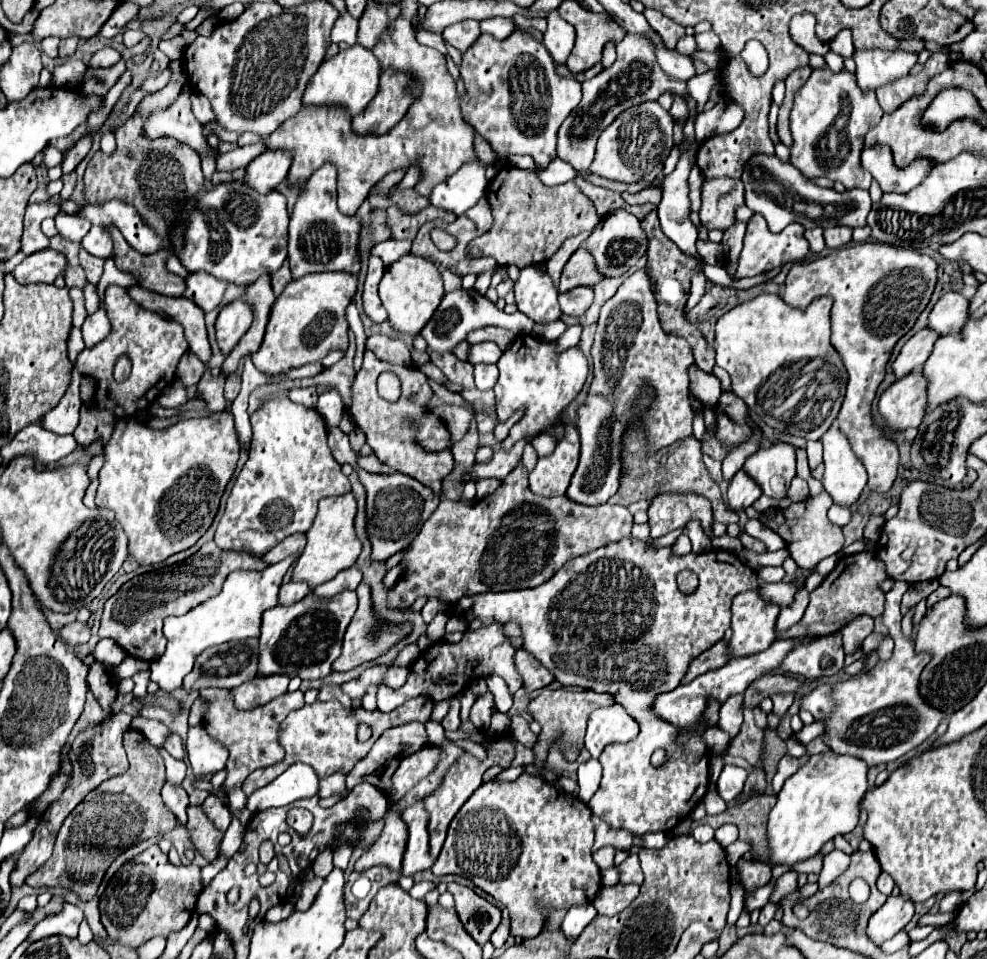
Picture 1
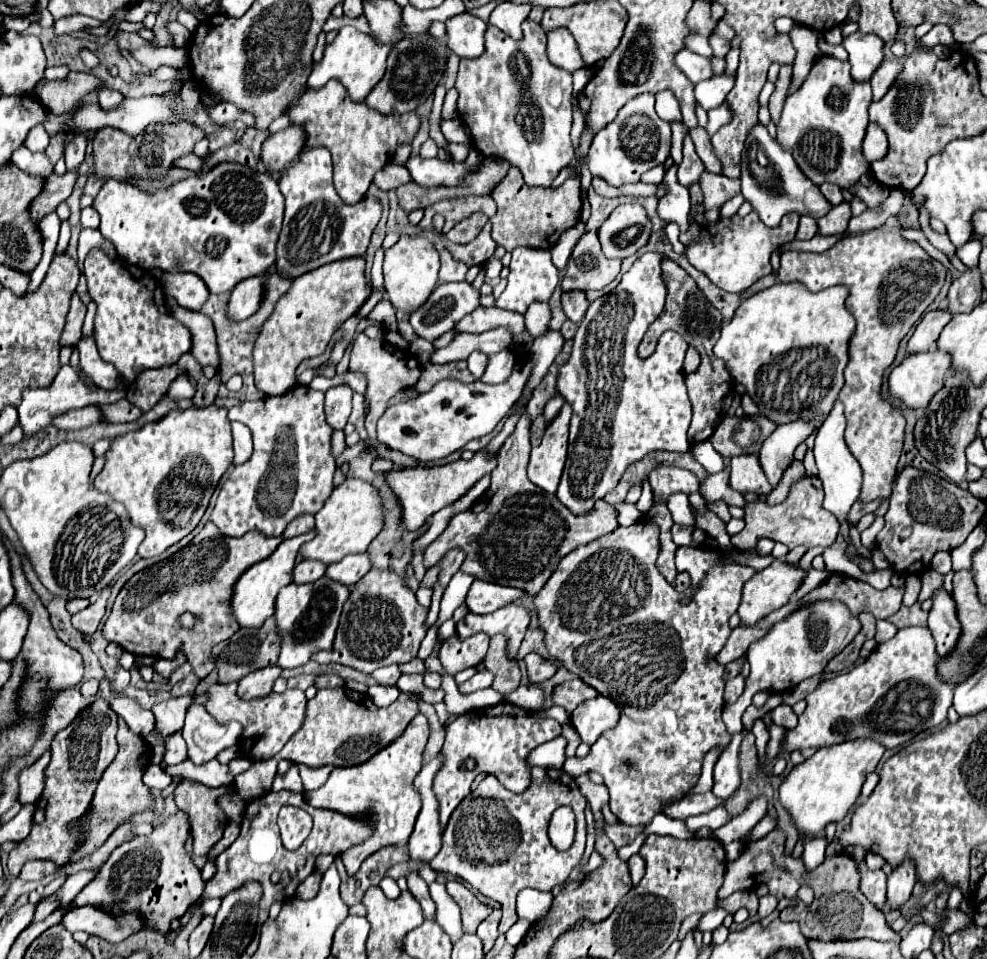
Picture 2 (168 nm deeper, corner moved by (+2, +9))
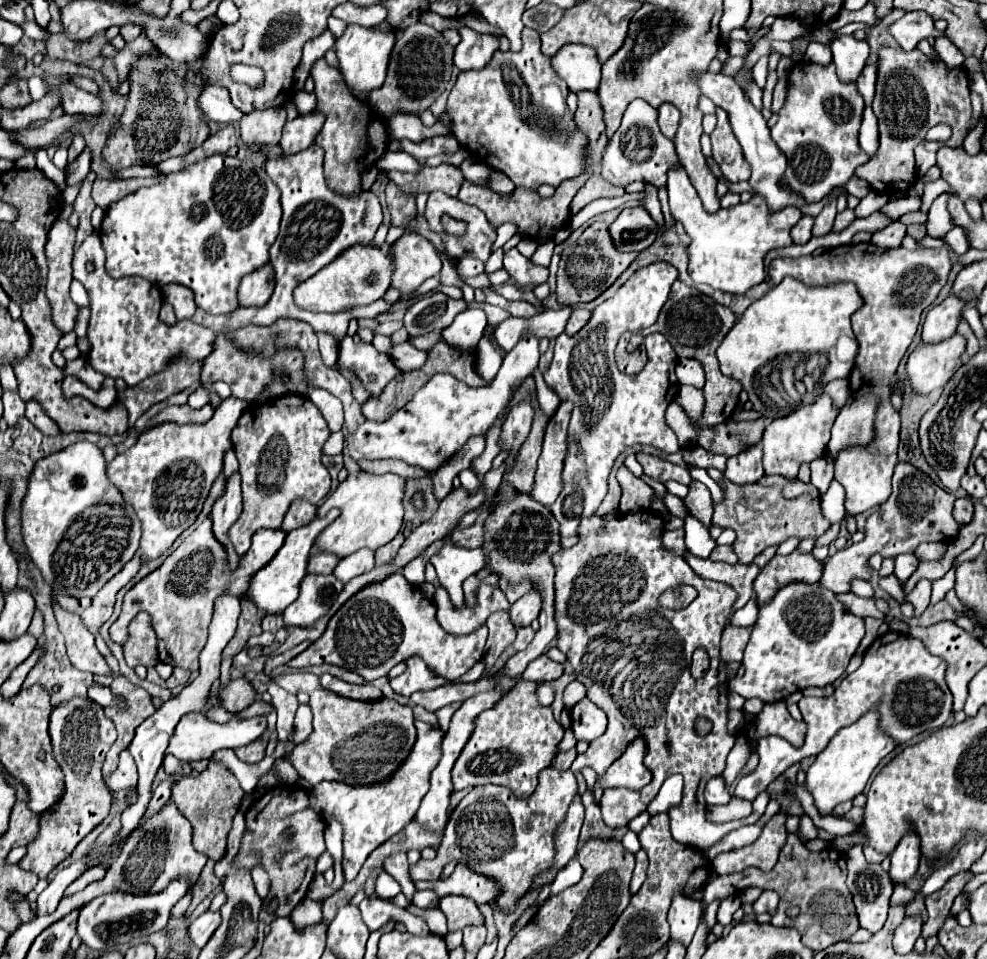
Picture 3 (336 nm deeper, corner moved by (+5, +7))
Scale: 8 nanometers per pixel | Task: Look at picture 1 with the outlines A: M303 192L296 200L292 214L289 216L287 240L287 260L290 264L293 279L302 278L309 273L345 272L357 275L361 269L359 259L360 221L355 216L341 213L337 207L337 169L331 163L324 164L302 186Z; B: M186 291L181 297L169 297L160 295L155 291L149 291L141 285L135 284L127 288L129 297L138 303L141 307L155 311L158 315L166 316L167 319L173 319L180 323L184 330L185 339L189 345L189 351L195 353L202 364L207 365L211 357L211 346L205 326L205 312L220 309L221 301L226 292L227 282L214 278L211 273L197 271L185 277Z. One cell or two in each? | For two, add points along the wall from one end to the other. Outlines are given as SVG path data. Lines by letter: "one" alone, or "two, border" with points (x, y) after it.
A: one
B: two, border (182, 296), (190, 298), (204, 312)

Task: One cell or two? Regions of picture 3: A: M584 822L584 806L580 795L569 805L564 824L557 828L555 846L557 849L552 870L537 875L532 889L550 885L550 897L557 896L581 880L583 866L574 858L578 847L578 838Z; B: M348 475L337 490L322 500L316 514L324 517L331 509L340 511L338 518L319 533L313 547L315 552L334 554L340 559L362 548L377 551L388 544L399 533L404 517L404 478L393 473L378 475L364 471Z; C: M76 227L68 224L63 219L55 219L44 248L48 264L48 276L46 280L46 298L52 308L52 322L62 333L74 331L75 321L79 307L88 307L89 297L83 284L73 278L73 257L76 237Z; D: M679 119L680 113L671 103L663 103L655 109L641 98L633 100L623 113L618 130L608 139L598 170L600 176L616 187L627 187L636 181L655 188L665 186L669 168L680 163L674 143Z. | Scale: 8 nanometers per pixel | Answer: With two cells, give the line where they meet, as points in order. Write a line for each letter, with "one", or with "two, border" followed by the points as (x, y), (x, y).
A: two, border (573, 858), (554, 876), (550, 883)
B: one
C: two, border (73, 278), (70, 281), (69, 294), (72, 301), (78, 307)
D: two, border (656, 109), (657, 125), (660, 131), (673, 141)

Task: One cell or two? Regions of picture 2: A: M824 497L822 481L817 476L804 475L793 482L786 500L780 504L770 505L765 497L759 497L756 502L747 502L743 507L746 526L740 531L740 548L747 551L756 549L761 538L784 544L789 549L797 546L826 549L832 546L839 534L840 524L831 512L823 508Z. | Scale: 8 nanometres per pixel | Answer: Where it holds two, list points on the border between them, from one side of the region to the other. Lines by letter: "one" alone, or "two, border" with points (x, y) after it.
A: one

